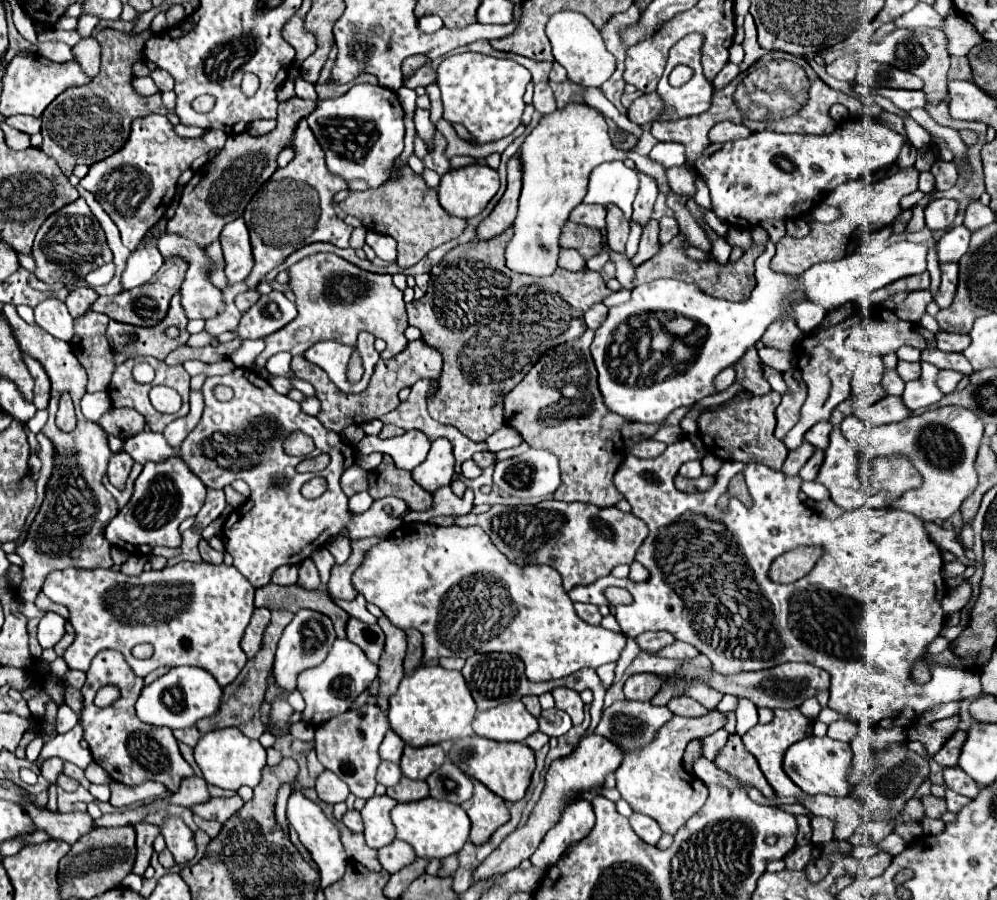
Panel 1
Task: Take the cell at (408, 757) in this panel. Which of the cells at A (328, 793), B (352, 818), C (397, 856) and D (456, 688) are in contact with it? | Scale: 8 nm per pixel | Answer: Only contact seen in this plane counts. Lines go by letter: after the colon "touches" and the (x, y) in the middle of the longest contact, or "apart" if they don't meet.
A: apart
B: apart
C: apart
D: touches (423, 746)

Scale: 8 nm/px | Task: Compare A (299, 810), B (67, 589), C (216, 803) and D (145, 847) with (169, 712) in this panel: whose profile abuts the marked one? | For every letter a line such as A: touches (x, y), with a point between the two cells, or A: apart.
A: apart
B: touches (202, 668)
C: apart
D: apart

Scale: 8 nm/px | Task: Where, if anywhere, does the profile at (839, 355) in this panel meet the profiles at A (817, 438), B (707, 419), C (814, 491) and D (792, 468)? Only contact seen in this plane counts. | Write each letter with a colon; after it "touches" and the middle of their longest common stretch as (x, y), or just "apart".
A: touches (813, 426)
B: touches (784, 444)
C: apart
D: touches (797, 446)

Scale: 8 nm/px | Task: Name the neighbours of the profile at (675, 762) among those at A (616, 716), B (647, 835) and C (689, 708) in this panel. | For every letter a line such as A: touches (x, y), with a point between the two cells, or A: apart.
A: touches (652, 741)
B: touches (652, 818)
C: touches (691, 716)

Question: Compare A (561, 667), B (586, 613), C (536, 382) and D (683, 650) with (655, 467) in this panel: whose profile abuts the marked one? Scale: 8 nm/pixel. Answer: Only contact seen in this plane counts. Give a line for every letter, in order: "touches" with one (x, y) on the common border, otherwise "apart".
A: touches (570, 597)
B: touches (586, 602)
C: touches (613, 477)
D: touches (688, 644)

